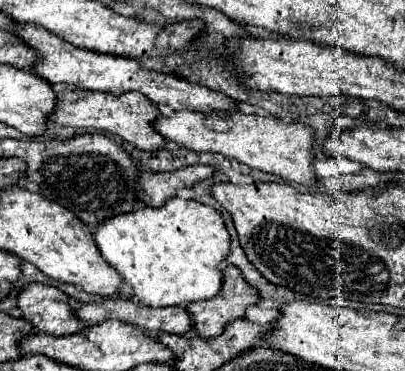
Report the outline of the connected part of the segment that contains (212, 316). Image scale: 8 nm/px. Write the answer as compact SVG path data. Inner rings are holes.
M227 265L221 295L207 301L195 301L187 307L187 311L191 317L195 317L195 331L201 337L217 337L223 333L225 325L241 319L245 309L259 303L259 299L259 291L243 279L241 269Z

